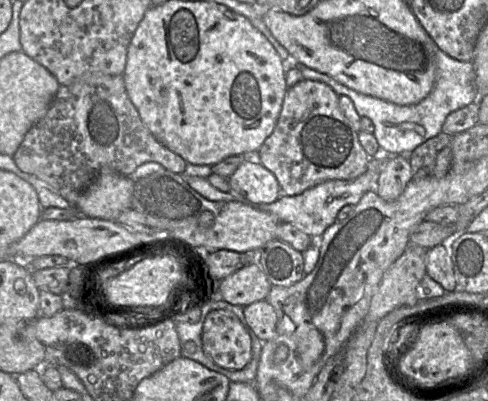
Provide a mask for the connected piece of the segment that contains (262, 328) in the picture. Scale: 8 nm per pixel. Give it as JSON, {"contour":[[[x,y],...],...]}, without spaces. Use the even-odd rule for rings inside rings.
{"contour":[[[266,299],[244,307],[243,311],[248,326],[261,341],[266,342],[275,337],[278,318]]]}

